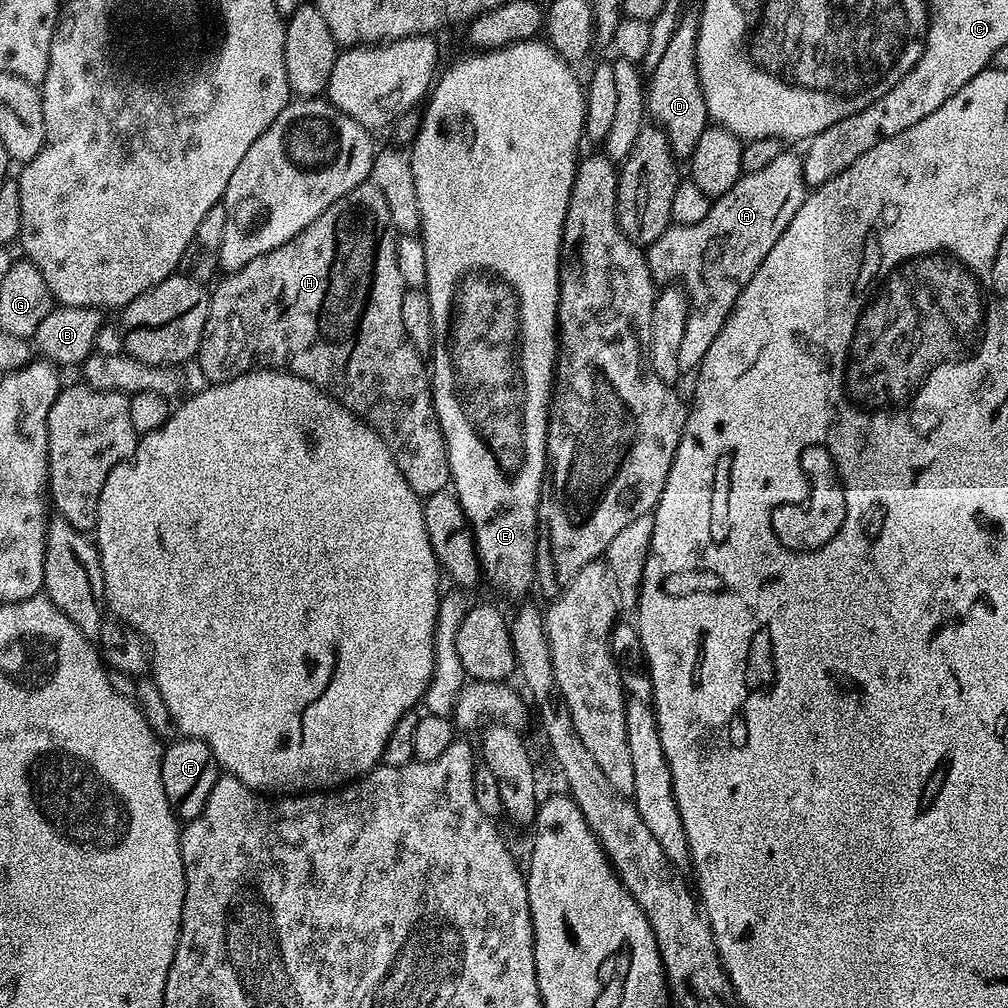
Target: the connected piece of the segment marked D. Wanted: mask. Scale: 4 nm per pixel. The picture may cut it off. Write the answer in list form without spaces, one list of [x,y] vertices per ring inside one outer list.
[[[685,11],[674,30],[674,38],[670,38],[670,46],[662,53],[662,59],[658,66],[650,73],[646,82],[646,112],[651,123],[662,129],[668,138],[668,146],[673,157],[691,157],[694,146],[698,146],[698,138],[702,138],[704,129],[709,127],[708,111],[704,95],[700,89],[700,79],[696,73],[696,39],[698,38],[698,26],[700,17],[695,11]]]

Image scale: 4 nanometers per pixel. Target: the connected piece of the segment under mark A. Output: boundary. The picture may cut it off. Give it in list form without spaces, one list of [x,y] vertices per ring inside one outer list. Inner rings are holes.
[[[781,150],[774,162],[768,163],[762,170],[743,173],[740,180],[726,190],[726,194],[715,197],[710,214],[706,214],[702,222],[672,224],[654,243],[647,245],[648,269],[653,281],[660,286],[679,285],[688,293],[686,334],[682,334],[682,346],[678,350],[681,373],[692,374],[699,369],[702,358],[706,358],[706,350],[710,350],[714,338],[718,338],[726,318],[732,313],[738,294],[742,294],[746,282],[754,278],[766,254],[774,250],[774,242],[782,238],[786,226],[790,226],[790,218],[798,214],[798,206],[802,206],[805,195],[803,159],[788,150]]]

